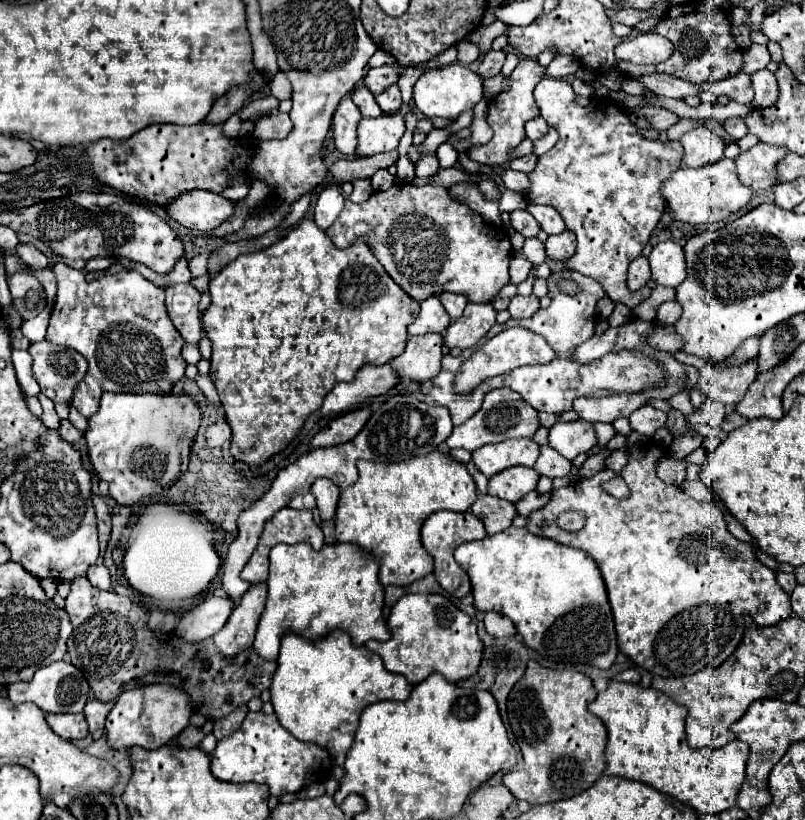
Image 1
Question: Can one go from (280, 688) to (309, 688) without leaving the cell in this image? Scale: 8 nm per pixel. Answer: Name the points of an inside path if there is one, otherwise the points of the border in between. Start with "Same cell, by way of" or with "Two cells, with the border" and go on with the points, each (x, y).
Same cell, by way of (278, 686)

